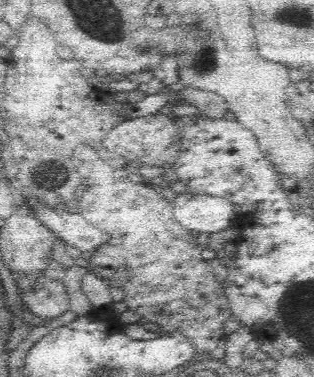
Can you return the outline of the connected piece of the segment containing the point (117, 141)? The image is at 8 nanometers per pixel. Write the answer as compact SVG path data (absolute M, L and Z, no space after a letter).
M157 112L153 115L125 119L103 137L102 147L116 157L129 159L129 161L142 161L151 167L170 169L177 159L180 142L180 130L172 117Z

